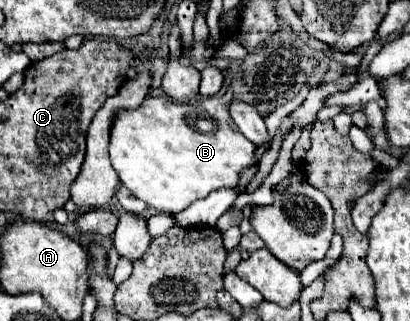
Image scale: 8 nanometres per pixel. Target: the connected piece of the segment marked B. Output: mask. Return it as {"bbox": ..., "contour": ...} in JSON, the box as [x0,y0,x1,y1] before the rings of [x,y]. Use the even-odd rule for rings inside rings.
{"bbox":[110,93,256,215],"contour":[[[230,93],[206,97],[198,103],[174,103],[164,97],[148,97],[138,109],[118,111],[110,133],[110,161],[122,185],[126,185],[134,197],[148,203],[148,207],[170,215],[180,213],[198,199],[204,199],[210,191],[236,187],[242,171],[256,165],[256,145],[250,143],[238,127],[234,127],[228,113],[230,101]]]}

